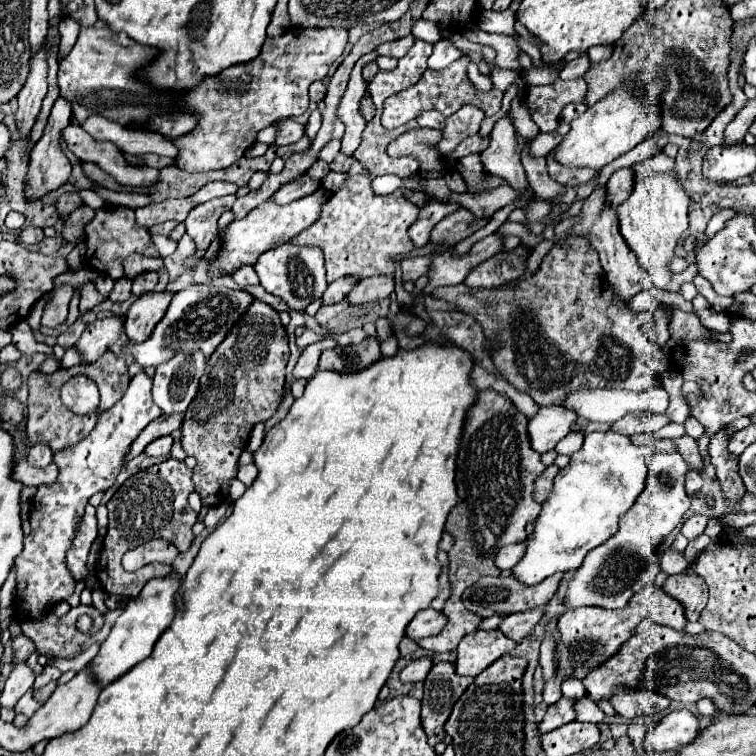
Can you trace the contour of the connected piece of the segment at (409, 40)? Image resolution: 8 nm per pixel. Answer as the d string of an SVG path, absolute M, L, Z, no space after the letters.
M407 35L407 37L403 37L403 39L395 39L393 43L381 43L381 47L377 47L377 53L399 59L399 57L405 55L405 51L409 51L411 45L413 45L413 37Z

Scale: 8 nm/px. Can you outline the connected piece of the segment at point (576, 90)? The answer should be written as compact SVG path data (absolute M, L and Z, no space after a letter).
M557 79L551 85L531 85L527 87L527 107L531 119L539 125L541 131L551 133L561 123L561 111L569 103L579 103L585 99L587 83L583 79L563 81Z

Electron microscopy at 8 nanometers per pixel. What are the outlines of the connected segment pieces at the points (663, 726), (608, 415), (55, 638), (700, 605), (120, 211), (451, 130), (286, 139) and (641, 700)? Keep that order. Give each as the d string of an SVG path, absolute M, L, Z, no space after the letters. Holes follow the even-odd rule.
M675 709L661 719L645 737L647 751L679 749L699 735L699 719L689 709Z
M653 387L643 393L613 391L613 389L581 389L565 399L565 407L593 423L613 423L633 411L665 413L669 395L663 387Z
M79 605L63 617L55 617L53 613L49 613L49 615L43 615L41 619L21 621L21 629L23 629L23 635L35 643L41 655L75 659L83 651L83 643L91 637L75 629L75 621L83 613L89 613L95 619L93 629L103 627L103 621L105 621L103 613L99 613L93 605Z
M685 569L685 573L669 575L663 587L671 597L679 599L685 605L685 615L689 621L699 619L699 613L707 605L707 587L697 573Z
M123 205L101 207L95 211L95 217L91 219L91 223L83 227L83 231L85 231L85 243L87 243L87 253L85 253L87 265L103 275L109 275L111 279L119 279L123 275L123 261L131 253L143 253L149 257L159 255L151 241L149 231L135 223L135 213L131 207L123 207ZM95 253L97 257L93 257Z
M465 105L457 113L447 117L447 125L443 129L443 139L437 143L437 151L445 163L451 165L449 155L453 155L453 151L457 149L457 143L467 139L469 135L479 133L483 119L485 119L485 113L473 105Z
M287 119L287 121L283 121L283 125L281 125L279 133L277 133L275 145L291 145L291 143L299 141L303 137L303 133L305 133L303 123L299 123L295 119Z
M613 691L613 699L609 701L613 709L627 719L633 719L637 715L655 715L667 709L671 703L653 691Z

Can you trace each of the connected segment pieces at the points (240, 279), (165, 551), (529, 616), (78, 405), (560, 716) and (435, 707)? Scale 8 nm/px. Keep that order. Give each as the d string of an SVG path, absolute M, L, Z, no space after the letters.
M241 265L239 269L235 269L235 271L231 273L231 279L233 279L237 285L241 285L241 287L251 285L251 283L259 283L257 273L255 273L253 267L249 267L249 265Z
M151 539L151 541L147 541L147 543L139 545L137 549L131 549L123 555L123 569L137 571L139 567L143 567L147 563L155 563L155 561L171 565L177 555L179 555L179 551L171 543L167 543L163 539Z
M545 605L535 607L533 611L509 615L509 617L499 625L499 629L501 629L507 637L511 637L511 639L515 639L515 641L519 643L521 639L525 639L525 637L533 631L533 627L539 623L539 619L543 617L543 613L545 613Z
M79 375L61 387L61 401L75 413L93 413L99 404L100 395L89 377Z
M561 697L557 703L547 707L547 713L545 713L543 721L539 723L539 733L541 735L549 733L549 731L553 731L553 729L557 729L557 727L561 727L565 723L575 721L575 717L577 715L573 711L573 701L567 699L567 697Z
M441 661L431 667L425 679L425 697L421 701L421 723L431 747L443 741L443 725L449 719L453 705L471 683L473 679L457 675L453 663L449 661Z

